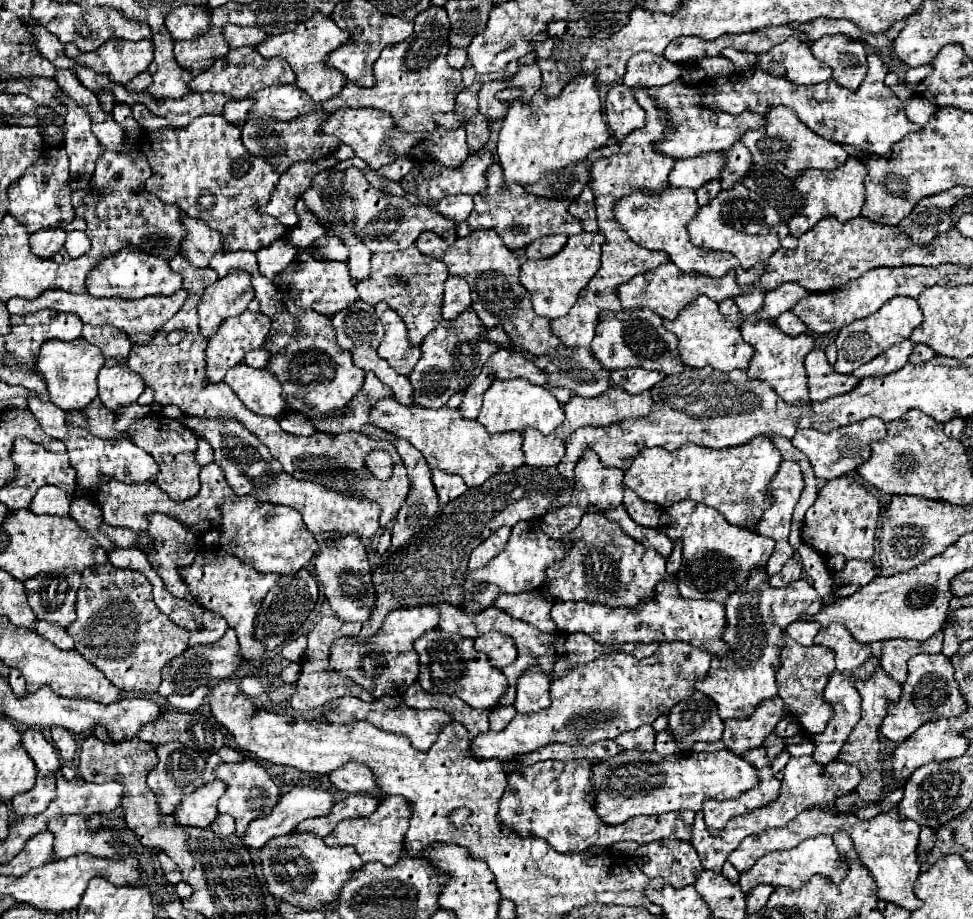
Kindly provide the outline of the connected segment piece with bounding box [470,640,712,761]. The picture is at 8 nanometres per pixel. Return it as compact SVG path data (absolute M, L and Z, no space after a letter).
M682 641L661 642L660 649L646 657L636 659L628 653L610 653L602 655L598 661L592 661L590 665L578 665L578 669L570 669L566 677L558 677L558 681L550 683L550 699L552 705L538 713L516 713L516 717L510 721L510 725L504 731L488 731L478 733L474 741L470 741L470 755L476 759L512 759L516 755L526 755L542 745L550 743L564 743L564 745L592 745L602 739L614 739L624 731L638 729L640 725L652 723L658 715L670 713L670 709L680 703L682 699L690 697L694 693L696 681L706 676L710 668L712 655L696 649Z

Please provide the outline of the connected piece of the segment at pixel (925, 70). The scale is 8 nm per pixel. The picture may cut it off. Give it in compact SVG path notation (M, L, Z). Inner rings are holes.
M928 65L908 69L908 73L906 73L906 83L908 83L908 85L916 85L916 83L924 81L924 77L926 77L928 73L930 73L930 67L928 67Z

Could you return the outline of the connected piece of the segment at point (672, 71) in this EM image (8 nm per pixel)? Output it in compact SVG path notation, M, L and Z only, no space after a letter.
M644 53L644 55L634 55L632 61L628 61L626 75L622 83L626 87L634 85L644 85L644 87L660 87L668 85L674 79L680 79L682 67L674 61L668 61L662 55L654 53Z

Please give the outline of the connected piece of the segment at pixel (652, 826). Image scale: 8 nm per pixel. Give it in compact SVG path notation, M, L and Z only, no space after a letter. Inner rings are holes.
M542 761L508 775L506 793L500 799L498 821L520 833L522 837L534 835L544 839L560 853L584 851L592 845L610 847L618 841L636 841L646 845L650 841L678 837L690 841L694 825L692 811L670 811L660 817L632 817L622 825L606 825L596 813L596 795L592 783L592 765L596 761Z

